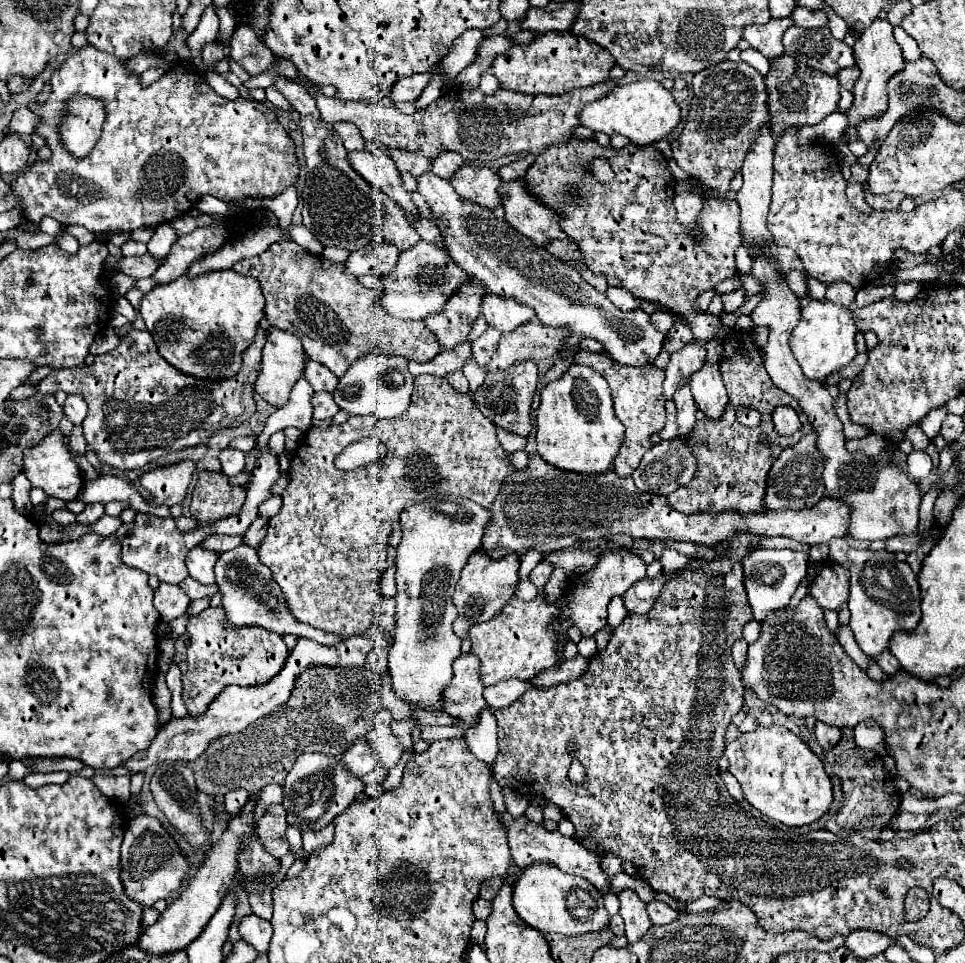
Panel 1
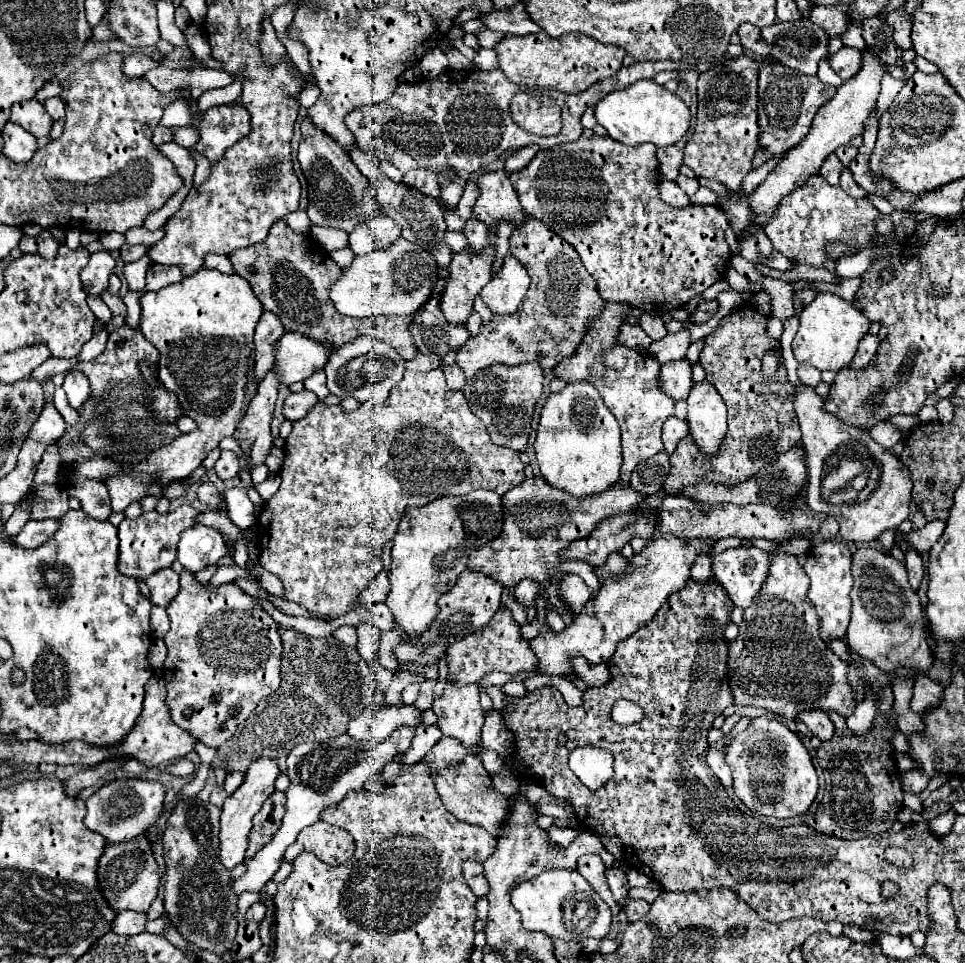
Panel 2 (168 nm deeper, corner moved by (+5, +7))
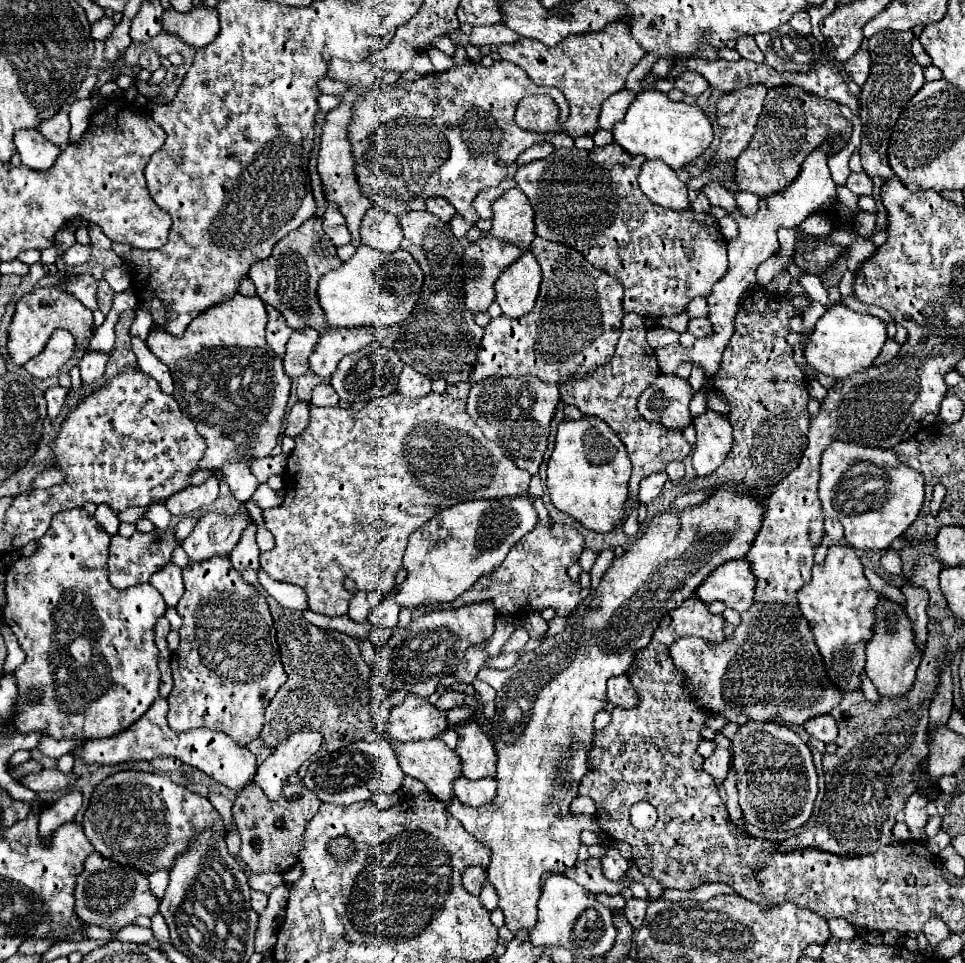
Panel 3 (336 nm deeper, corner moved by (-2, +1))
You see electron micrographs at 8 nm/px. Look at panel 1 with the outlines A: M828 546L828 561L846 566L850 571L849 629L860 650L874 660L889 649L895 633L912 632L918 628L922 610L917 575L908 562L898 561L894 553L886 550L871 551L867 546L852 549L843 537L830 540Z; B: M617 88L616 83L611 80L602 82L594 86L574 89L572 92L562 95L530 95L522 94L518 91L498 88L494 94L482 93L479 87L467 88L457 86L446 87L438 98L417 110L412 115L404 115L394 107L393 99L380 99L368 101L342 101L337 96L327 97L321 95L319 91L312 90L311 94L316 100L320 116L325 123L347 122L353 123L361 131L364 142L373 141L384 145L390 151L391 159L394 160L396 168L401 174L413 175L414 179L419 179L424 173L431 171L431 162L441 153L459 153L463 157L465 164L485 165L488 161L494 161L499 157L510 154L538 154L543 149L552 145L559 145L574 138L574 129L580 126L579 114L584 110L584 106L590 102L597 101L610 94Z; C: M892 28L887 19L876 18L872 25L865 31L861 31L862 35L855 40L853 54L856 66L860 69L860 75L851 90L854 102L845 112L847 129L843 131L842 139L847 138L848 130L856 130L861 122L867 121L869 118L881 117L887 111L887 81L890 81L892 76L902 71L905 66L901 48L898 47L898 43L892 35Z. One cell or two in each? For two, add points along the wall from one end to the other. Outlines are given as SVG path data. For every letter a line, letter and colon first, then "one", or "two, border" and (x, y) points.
A: one
B: two, border (389, 150), (395, 148), (419, 152), (431, 161)
C: one

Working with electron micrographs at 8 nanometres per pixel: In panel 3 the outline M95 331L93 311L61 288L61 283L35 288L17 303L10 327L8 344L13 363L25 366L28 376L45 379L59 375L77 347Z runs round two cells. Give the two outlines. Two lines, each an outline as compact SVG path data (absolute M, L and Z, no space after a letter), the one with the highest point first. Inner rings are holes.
M61 283L45 288L35 288L23 296L17 303L12 323L8 327L7 348L13 363L24 366L28 360L39 356L53 332L58 328L69 330L76 340L76 345L79 346L93 336L93 331L95 331L93 311L65 292L61 288Z
M58 328L53 332L42 353L24 365L28 376L45 379L59 375L60 371L64 370L64 364L77 352L77 347L73 334L67 329Z

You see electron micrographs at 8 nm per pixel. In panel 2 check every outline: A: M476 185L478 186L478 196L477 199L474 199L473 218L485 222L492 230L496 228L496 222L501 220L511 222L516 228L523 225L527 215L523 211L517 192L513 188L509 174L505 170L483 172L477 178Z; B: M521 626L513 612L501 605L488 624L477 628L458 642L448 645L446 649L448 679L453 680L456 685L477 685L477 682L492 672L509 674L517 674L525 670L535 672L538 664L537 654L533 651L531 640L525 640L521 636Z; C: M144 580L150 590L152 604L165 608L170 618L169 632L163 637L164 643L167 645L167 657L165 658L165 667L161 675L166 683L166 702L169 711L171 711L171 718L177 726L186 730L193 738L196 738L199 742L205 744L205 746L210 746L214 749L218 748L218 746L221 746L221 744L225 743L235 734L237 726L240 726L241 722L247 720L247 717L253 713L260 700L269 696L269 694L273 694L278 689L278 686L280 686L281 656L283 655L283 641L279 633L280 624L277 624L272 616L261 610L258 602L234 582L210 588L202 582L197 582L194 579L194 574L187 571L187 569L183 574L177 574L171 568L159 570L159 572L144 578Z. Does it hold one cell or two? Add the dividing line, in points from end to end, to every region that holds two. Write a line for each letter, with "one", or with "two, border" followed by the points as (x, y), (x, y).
A: one
B: one
C: two, border (180, 574), (179, 588), (174, 598), (166, 606), (166, 609)

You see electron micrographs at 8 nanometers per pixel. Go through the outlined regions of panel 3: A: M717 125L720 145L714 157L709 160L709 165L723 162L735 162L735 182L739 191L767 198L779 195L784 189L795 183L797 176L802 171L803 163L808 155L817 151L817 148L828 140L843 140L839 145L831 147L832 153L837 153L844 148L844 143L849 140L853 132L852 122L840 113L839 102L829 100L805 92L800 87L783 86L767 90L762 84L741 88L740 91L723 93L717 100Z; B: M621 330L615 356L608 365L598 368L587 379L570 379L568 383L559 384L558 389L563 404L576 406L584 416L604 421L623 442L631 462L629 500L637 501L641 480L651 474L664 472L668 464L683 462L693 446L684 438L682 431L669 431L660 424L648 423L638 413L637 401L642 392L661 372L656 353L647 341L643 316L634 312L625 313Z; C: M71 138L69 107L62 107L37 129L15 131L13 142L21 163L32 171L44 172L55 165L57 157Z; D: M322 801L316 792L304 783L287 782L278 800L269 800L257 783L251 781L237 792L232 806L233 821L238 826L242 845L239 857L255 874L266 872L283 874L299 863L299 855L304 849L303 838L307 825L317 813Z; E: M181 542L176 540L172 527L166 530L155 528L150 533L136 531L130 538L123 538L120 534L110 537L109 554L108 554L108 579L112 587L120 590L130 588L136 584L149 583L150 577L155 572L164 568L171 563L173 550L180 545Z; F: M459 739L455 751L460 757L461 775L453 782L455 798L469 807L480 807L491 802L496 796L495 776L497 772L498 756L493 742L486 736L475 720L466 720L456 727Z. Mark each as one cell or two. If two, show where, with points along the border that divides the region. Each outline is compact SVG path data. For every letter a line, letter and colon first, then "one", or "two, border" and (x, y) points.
A: two, border (767, 90), (751, 139), (735, 158), (735, 161)
B: one
C: two, border (36, 129), (49, 139), (62, 148)
D: one
E: one
F: two, border (461, 774), (467, 779), (494, 778)

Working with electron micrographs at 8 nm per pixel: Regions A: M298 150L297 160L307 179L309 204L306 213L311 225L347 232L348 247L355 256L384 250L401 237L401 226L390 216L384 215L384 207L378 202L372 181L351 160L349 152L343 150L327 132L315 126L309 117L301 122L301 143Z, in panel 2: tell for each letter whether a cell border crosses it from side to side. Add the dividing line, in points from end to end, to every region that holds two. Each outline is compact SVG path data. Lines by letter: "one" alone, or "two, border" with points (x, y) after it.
A: two, border (383, 215), (366, 217), (348, 233)

